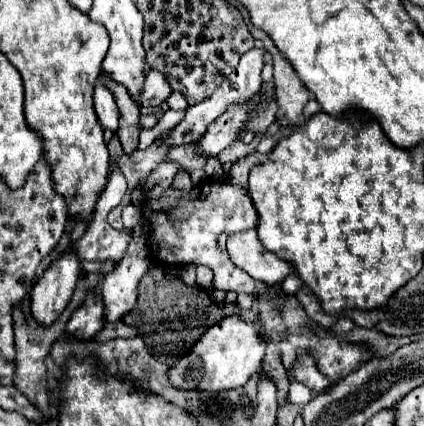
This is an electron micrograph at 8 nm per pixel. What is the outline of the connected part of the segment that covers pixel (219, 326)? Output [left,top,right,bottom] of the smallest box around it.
[170,315,266,391]

